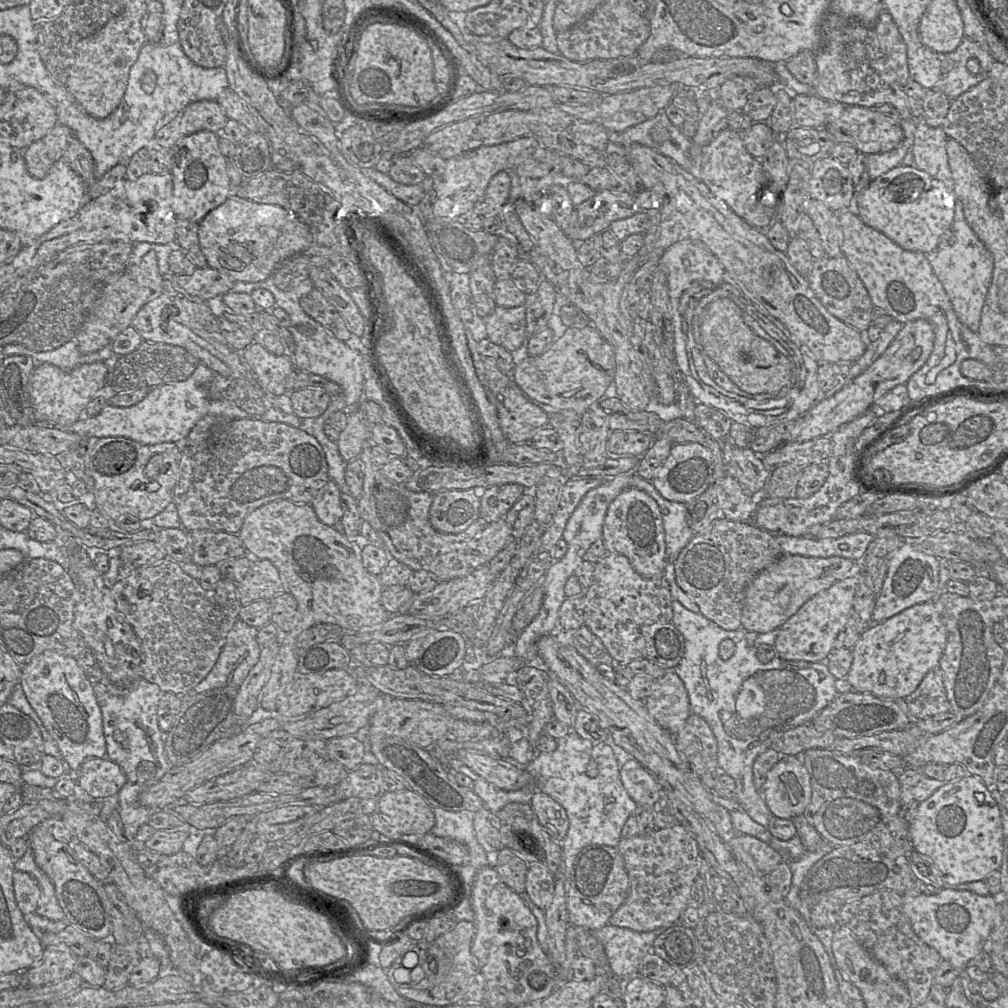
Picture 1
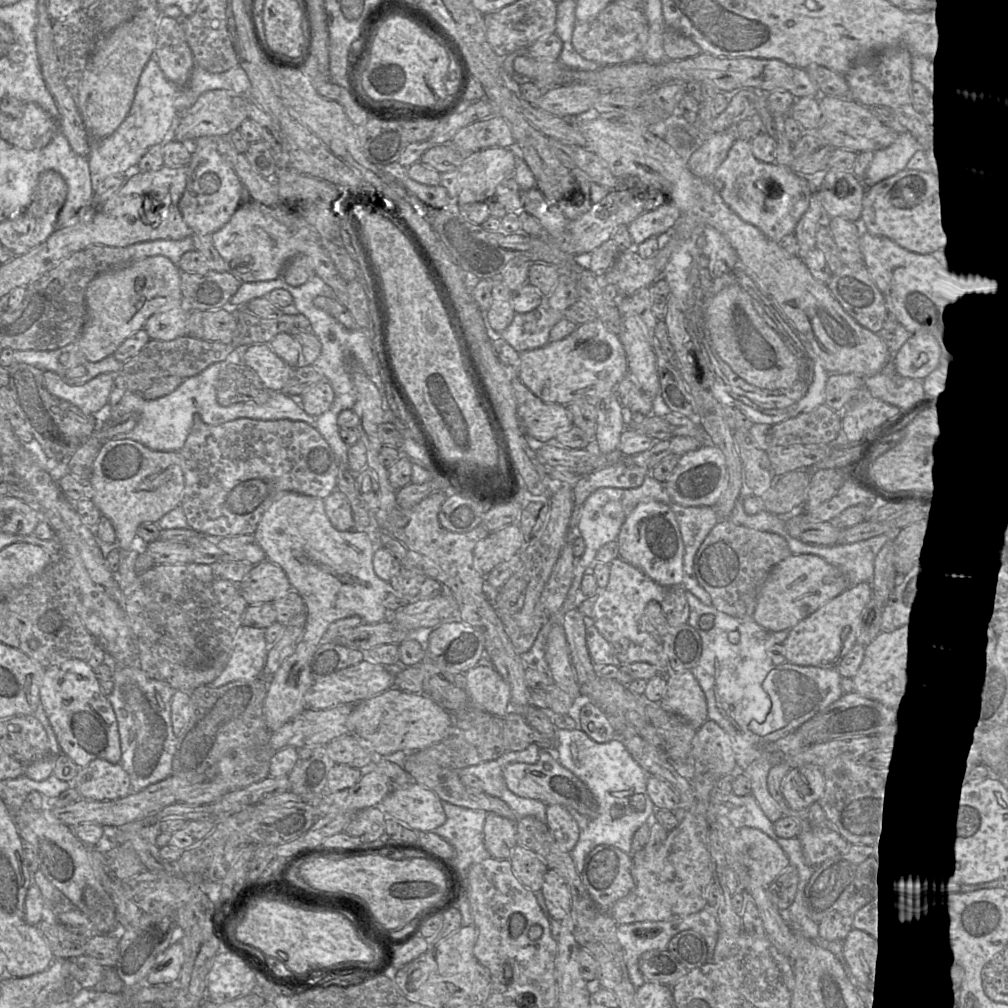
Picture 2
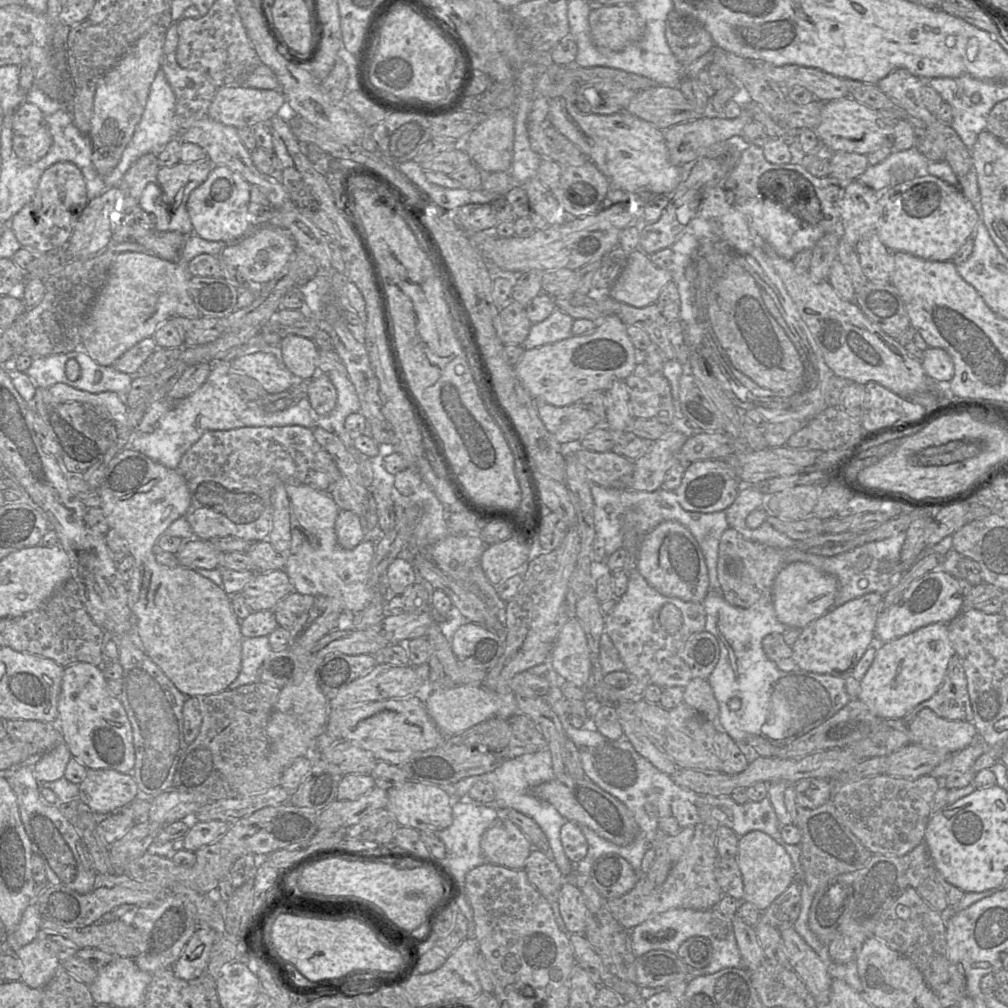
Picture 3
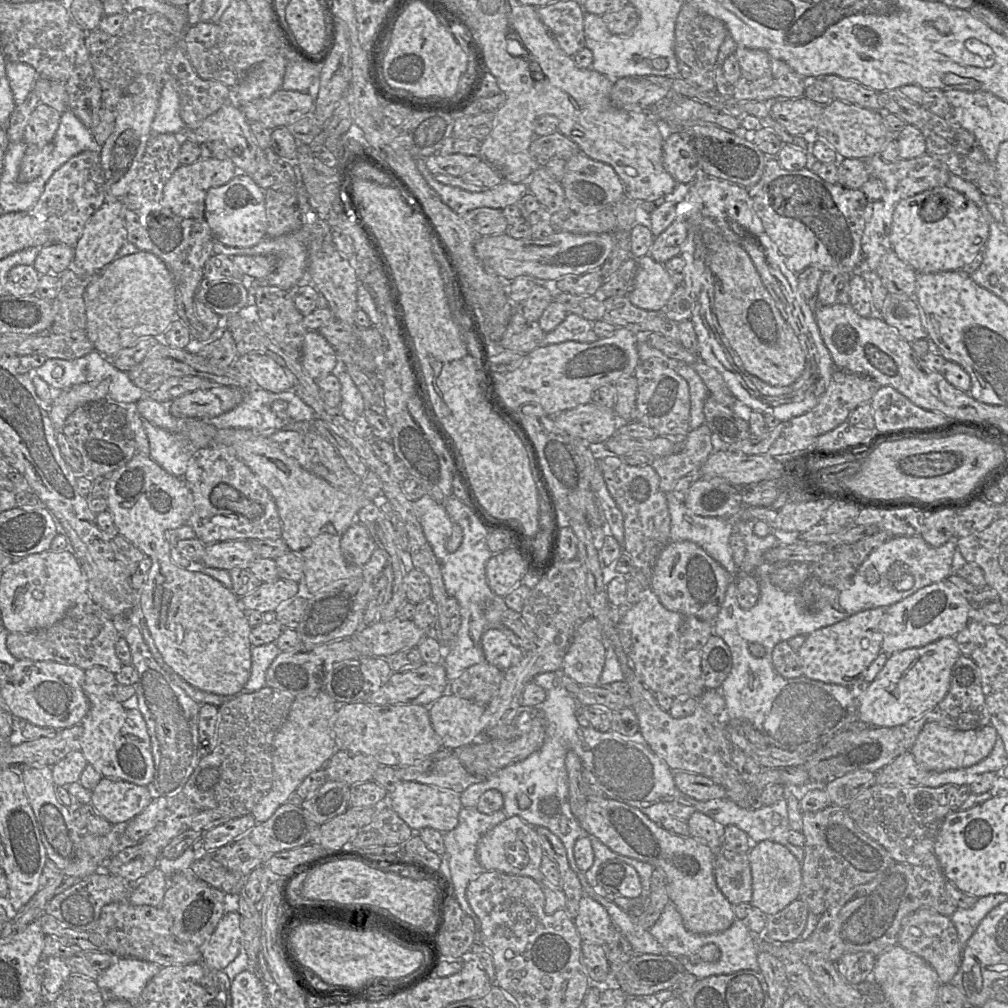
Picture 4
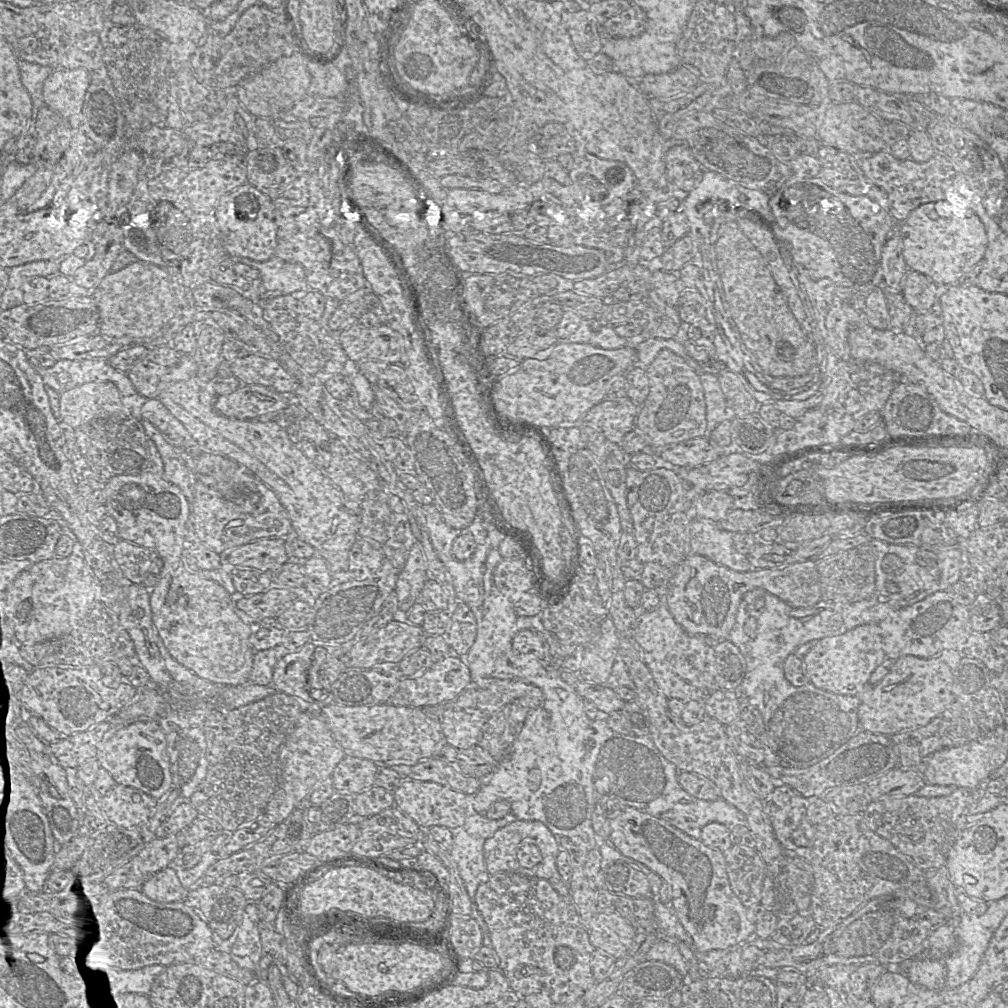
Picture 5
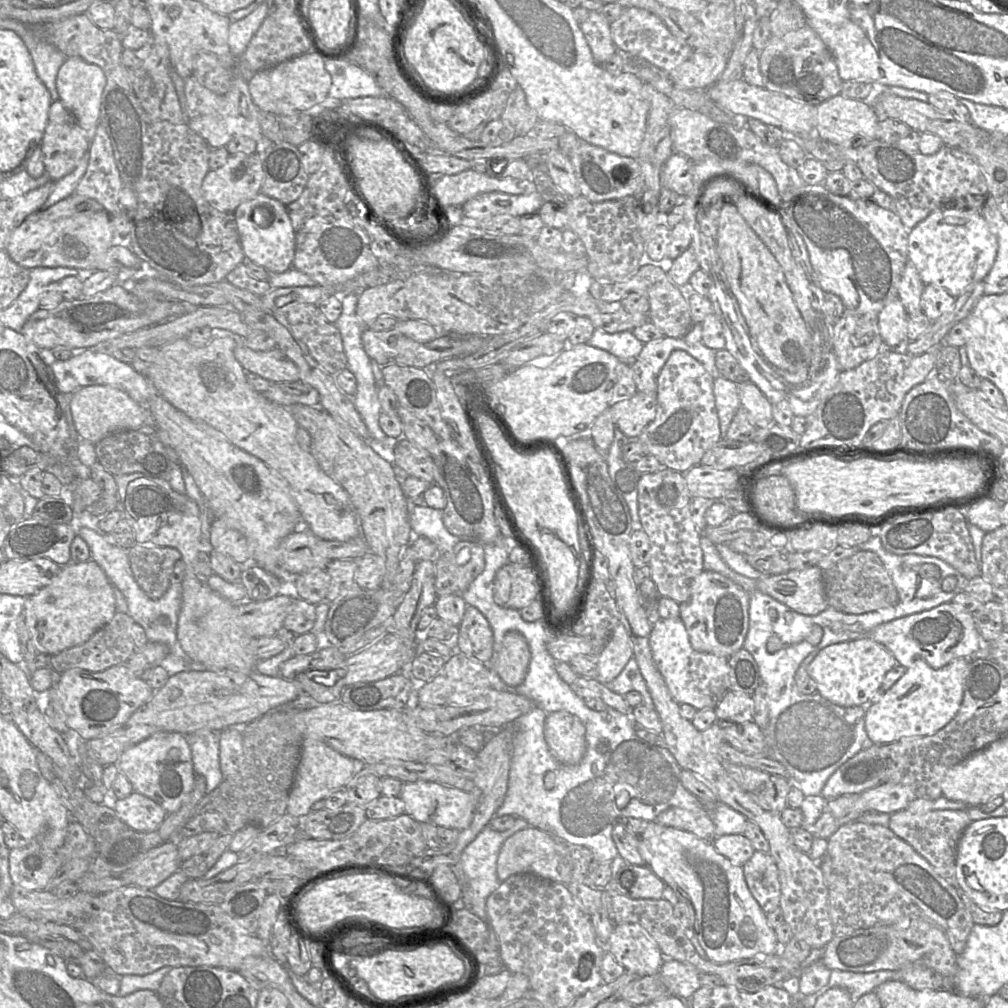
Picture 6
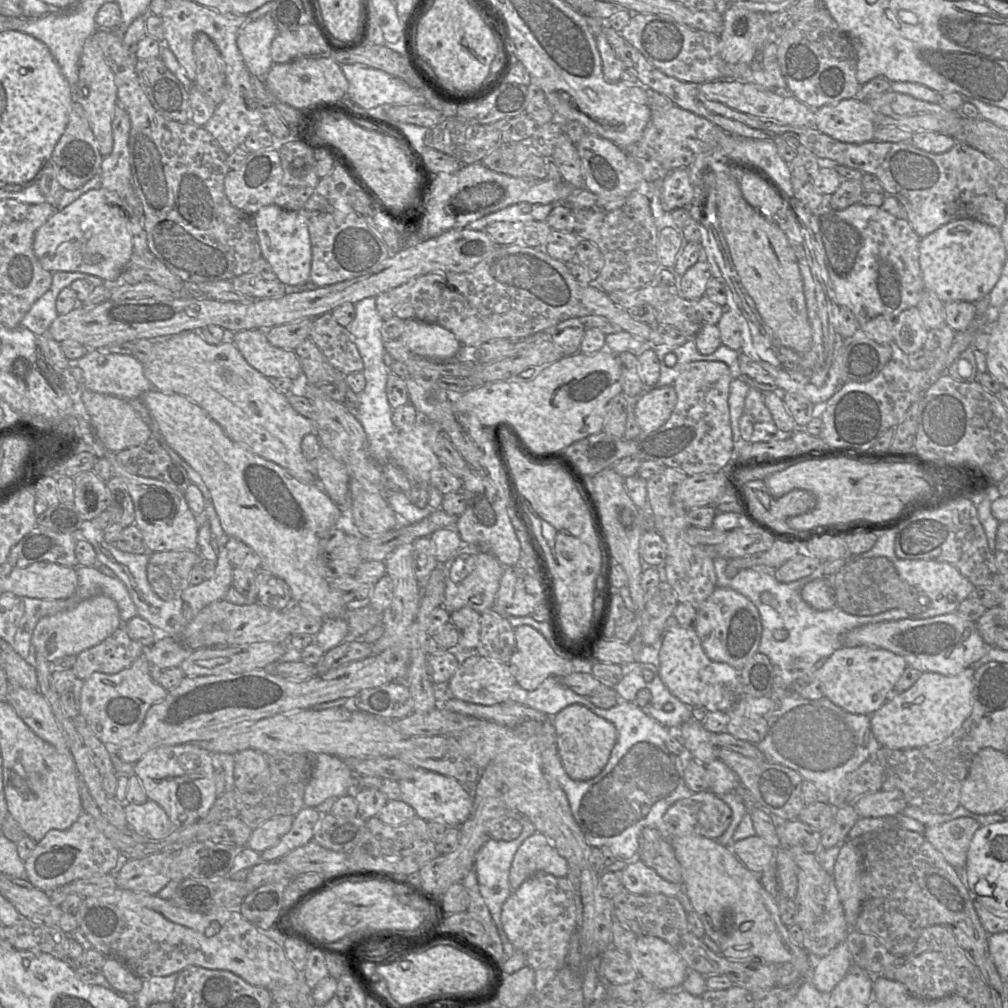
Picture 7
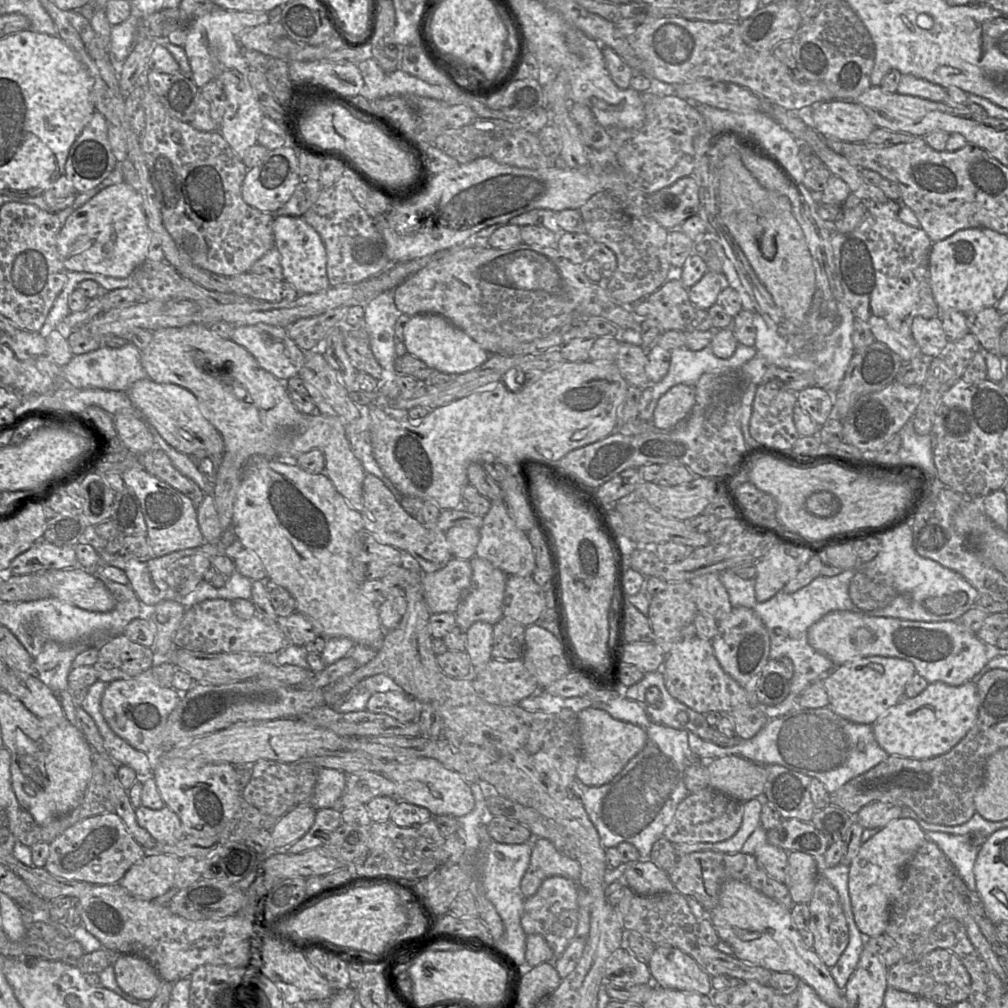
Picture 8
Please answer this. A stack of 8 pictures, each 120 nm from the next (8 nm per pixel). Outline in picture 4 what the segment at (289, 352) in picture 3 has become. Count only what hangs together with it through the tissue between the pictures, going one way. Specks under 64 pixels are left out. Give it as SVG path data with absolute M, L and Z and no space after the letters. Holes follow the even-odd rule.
M308 331L304 337L300 364L314 380L320 380L339 364L335 348L317 331Z

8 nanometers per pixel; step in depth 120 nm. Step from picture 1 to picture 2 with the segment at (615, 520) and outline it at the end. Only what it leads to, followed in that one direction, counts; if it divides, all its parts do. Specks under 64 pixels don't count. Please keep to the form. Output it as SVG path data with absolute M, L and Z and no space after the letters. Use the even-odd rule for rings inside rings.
M655 502L639 503L626 517L617 537L619 557L662 587L681 586L684 578L685 545L674 513Z

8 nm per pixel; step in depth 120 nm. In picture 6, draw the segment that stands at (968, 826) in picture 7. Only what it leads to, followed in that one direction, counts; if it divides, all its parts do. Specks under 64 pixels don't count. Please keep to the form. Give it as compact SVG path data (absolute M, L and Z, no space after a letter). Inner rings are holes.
M904 809L890 815L888 827L925 858L938 874L959 887L956 878L957 847L964 830L971 822L966 810L932 810L913 814Z

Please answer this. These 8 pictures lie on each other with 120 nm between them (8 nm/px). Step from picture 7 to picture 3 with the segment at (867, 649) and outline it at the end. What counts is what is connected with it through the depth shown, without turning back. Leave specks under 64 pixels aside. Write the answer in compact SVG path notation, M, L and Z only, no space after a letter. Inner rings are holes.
M876 592L867 593L831 608L802 628L791 647L798 668L817 674L841 677L844 680L850 677L857 663L870 647L874 638L875 624L883 611L882 595Z

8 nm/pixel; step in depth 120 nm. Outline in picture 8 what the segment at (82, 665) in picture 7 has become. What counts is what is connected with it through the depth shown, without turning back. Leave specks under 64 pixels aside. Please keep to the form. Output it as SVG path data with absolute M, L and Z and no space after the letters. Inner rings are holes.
M125 634L108 637L98 648L98 660L93 665L98 679L106 684L118 679L133 678L153 667L153 652L150 647L130 640Z

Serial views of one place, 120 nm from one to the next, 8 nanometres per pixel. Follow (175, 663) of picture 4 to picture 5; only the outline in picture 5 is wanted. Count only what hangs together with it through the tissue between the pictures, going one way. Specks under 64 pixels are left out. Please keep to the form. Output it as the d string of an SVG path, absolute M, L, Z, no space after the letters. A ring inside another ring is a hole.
M152 472L115 476L105 485L106 507L109 515L113 516L118 524L122 540L155 550L163 560L159 580L150 588L150 606L153 624L170 655L191 672L212 683L238 686L250 682L255 654L251 645L254 625L238 615L235 600L223 586L201 577L199 573L191 572L183 561L182 552L186 545L190 504L180 488Z

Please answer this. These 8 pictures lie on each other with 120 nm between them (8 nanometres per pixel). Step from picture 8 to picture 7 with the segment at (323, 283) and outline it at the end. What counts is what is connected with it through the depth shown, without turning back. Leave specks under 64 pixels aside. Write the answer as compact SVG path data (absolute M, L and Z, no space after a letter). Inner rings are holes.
M271 204L262 207L253 217L262 257L271 265L277 280L291 286L310 282L311 241L307 224L300 212Z

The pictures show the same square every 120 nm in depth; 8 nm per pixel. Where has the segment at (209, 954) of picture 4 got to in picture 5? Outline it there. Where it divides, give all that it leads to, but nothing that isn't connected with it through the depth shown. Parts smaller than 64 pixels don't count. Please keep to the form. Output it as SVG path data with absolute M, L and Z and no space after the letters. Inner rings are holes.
M249 902L247 904L242 920L234 933L216 948L221 949L223 952L229 952L231 955L247 956L258 965L261 957L261 942L256 902Z

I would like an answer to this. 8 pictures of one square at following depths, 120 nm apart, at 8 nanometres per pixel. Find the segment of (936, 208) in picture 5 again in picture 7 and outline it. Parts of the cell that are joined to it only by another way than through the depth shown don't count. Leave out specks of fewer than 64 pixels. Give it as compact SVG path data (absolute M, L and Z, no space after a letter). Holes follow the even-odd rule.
M973 219L951 221L921 238L919 243L919 263L925 290L934 293L942 302L975 303L987 296L1001 276L1006 256L999 229Z

